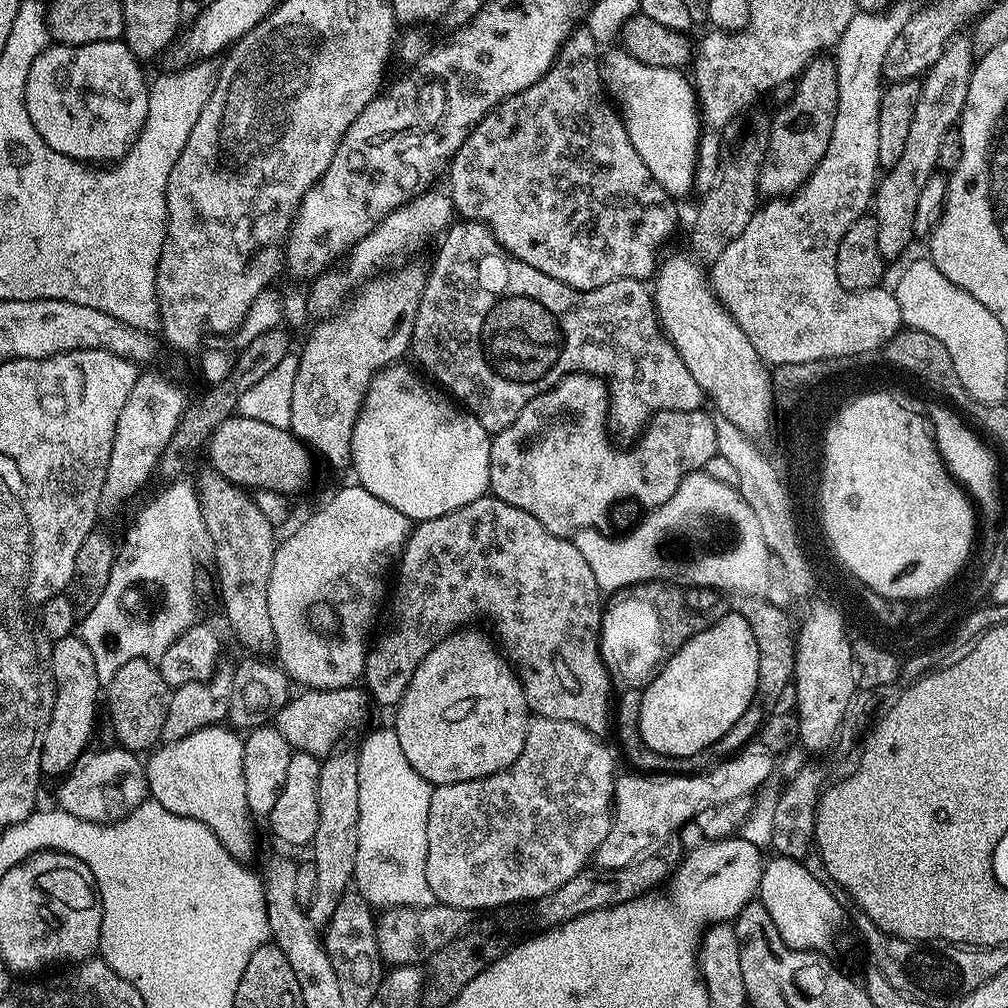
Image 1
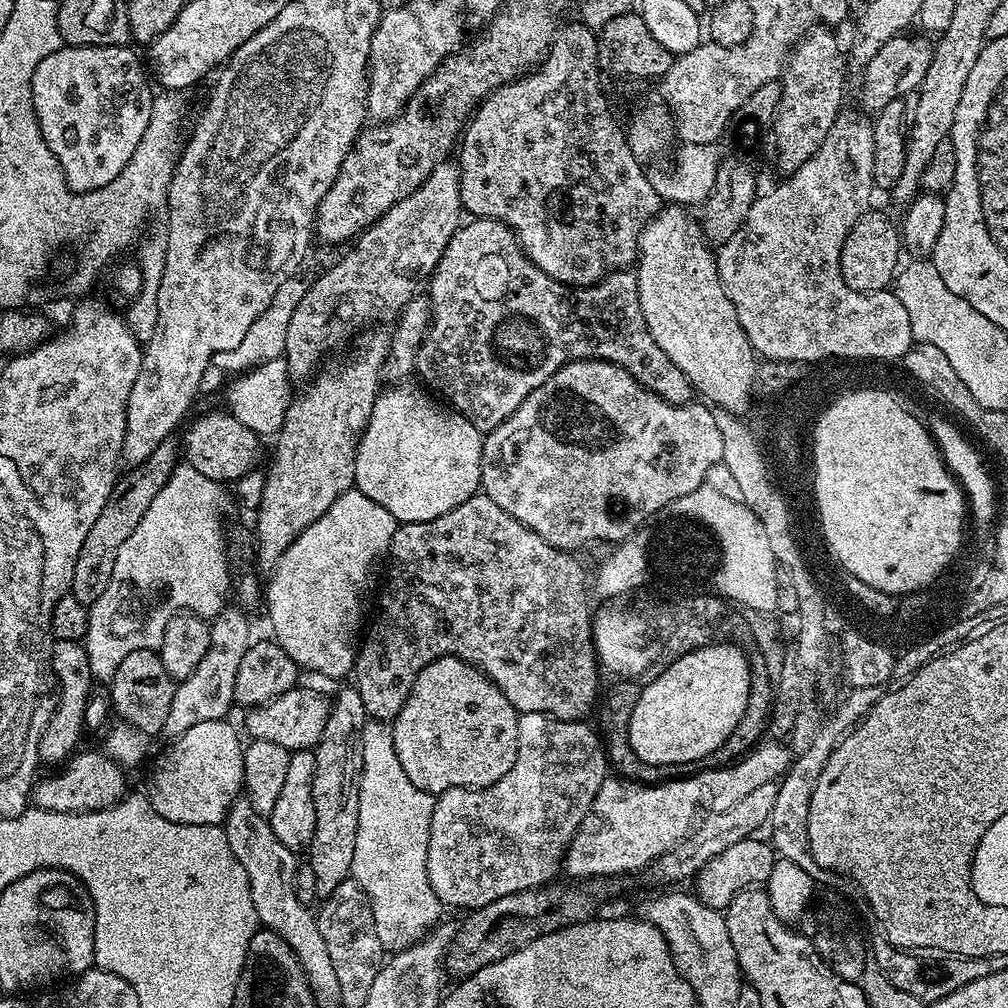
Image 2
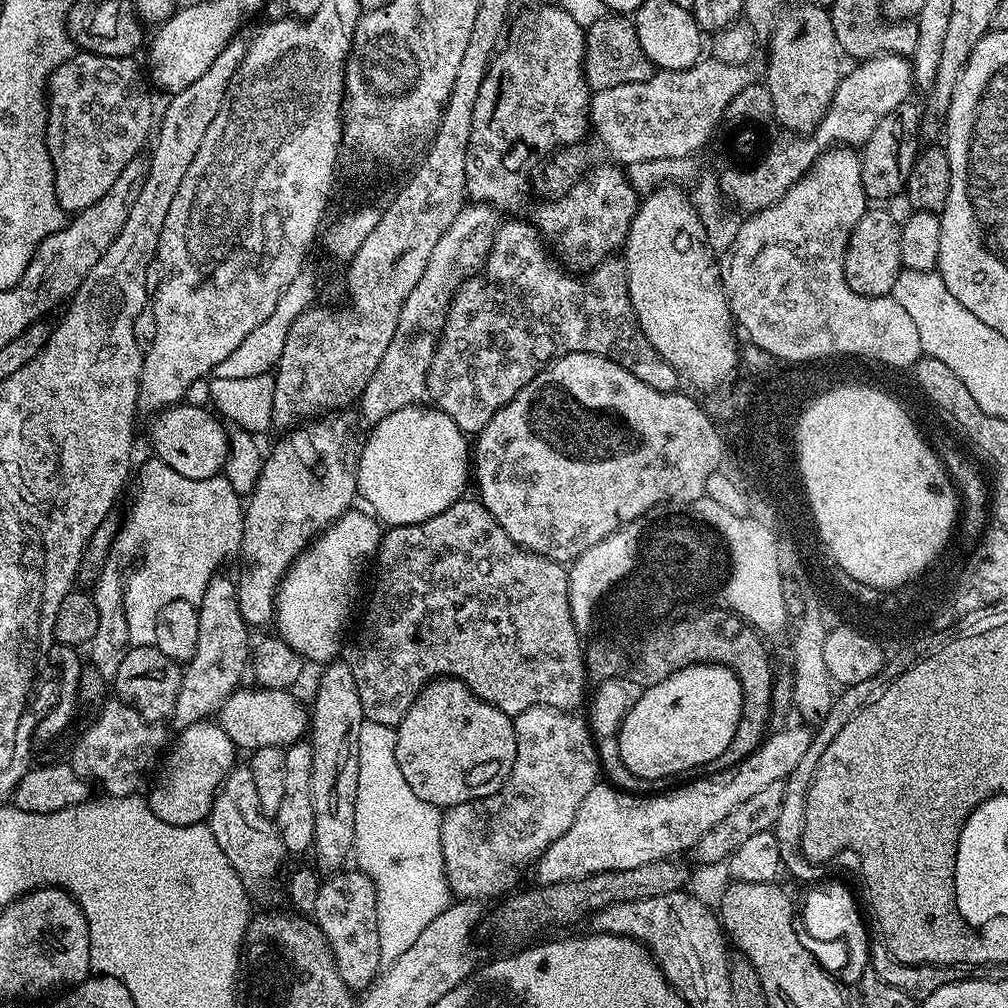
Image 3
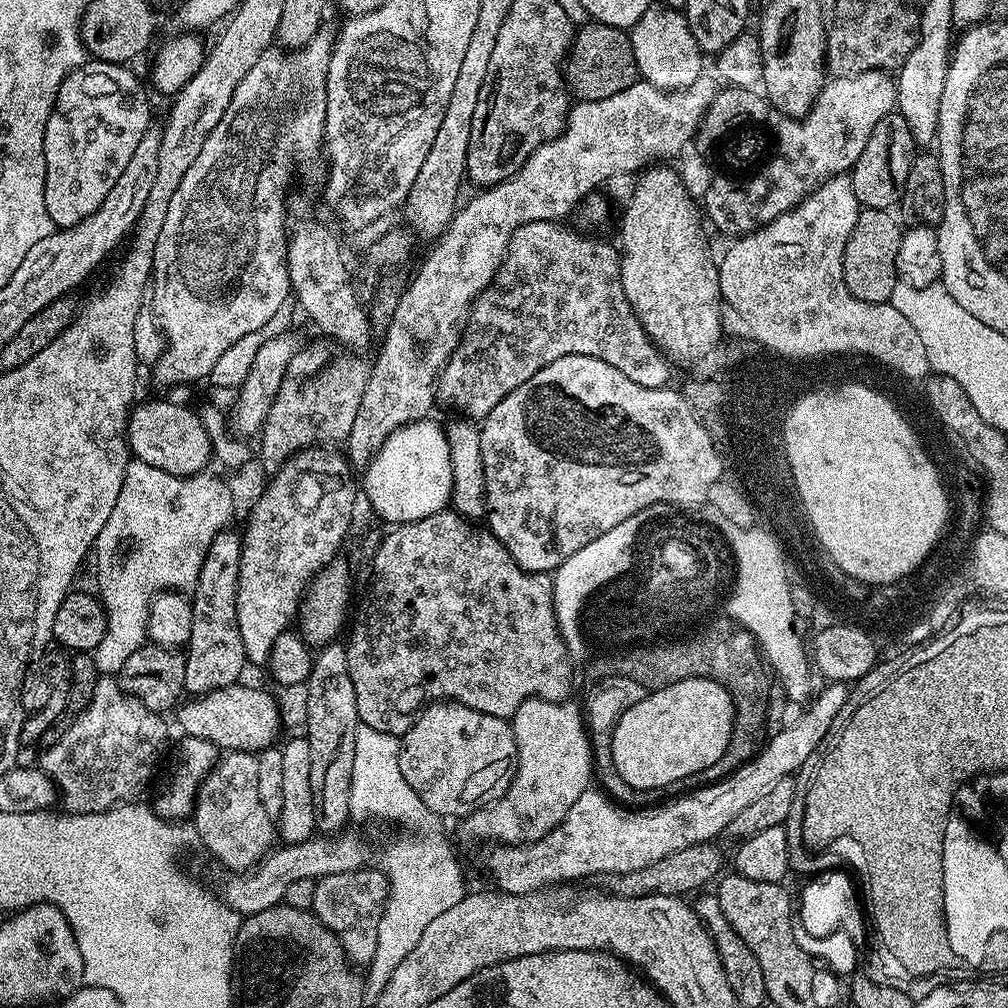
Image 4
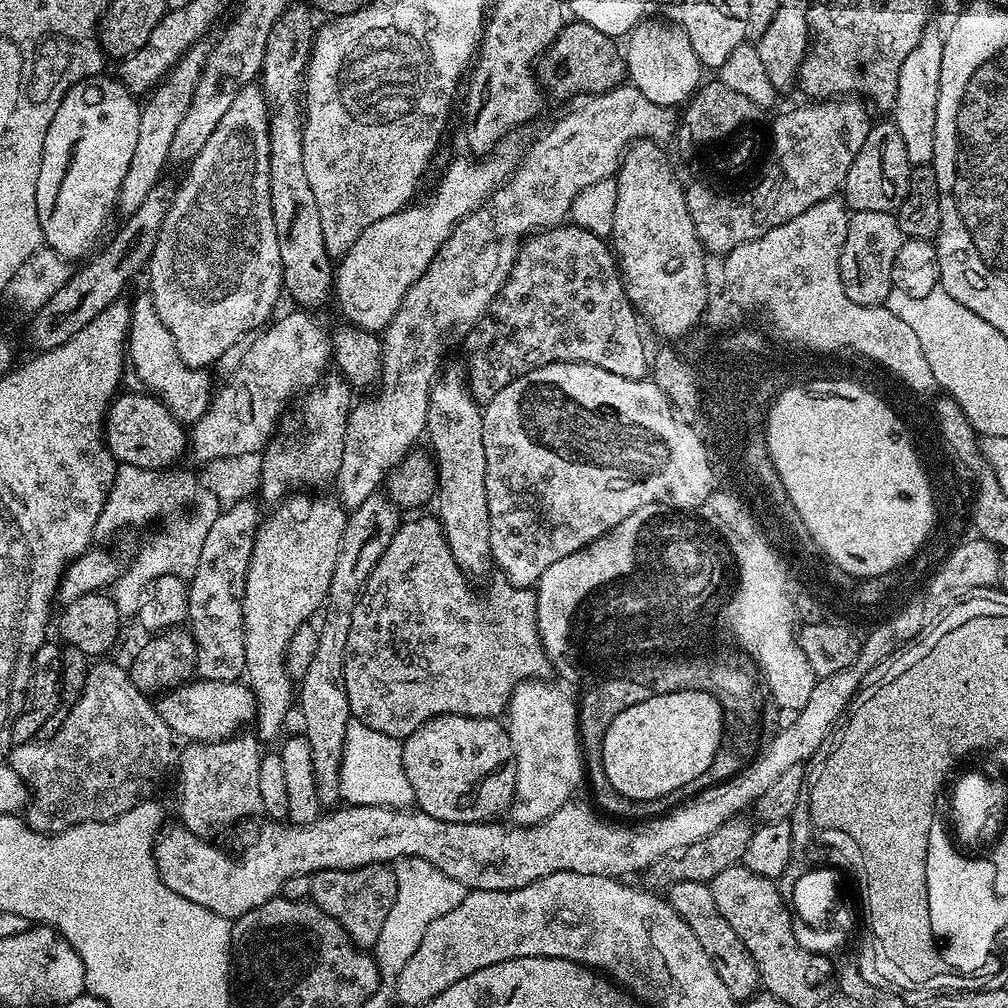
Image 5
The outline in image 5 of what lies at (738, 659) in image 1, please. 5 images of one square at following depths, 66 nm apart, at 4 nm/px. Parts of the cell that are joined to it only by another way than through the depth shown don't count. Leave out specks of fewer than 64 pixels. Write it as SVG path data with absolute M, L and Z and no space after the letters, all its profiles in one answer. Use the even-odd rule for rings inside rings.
M678 690L677 692L671 692L670 694L651 696L650 698L646 698L646 702L630 704L626 710L622 710L622 714L618 714L613 718L610 722L610 726L606 730L606 738L602 742L602 763L606 766L606 778L610 778L610 786L614 786L614 790L618 790L618 794L622 794L631 800L662 798L663 796L673 795L679 788L686 786L686 782L694 782L694 778L698 778L698 774L706 774L710 762L714 762L714 754L721 751L723 739L724 711L720 709L720 703L708 692Z

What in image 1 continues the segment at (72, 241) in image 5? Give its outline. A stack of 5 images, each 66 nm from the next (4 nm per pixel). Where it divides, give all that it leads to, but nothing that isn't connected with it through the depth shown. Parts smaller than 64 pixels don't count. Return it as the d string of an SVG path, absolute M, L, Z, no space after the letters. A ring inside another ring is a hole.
M123 39L89 44L53 43L32 60L24 87L26 114L30 114L30 122L34 122L34 130L42 134L46 146L58 150L58 154L66 154L71 160L89 166L121 160L142 130L148 113L149 81L144 80L140 68L143 68L141 61L136 59Z

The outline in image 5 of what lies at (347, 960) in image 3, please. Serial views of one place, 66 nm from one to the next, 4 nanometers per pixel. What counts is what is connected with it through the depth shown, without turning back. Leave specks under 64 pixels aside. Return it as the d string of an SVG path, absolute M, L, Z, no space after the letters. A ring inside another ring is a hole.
M387 863L367 864L361 868L350 870L322 870L312 875L311 901L317 904L330 918L334 918L350 934L350 938L356 943L357 948L365 950L375 949L378 942L378 934L382 934L382 925L390 914L390 906L394 906L394 898L398 894L395 871Z

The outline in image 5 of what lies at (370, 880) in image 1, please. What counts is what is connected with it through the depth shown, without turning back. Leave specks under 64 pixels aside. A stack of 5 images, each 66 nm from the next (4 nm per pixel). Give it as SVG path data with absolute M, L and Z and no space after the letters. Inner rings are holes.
M360 720L346 726L346 742L340 767L340 800L345 805L381 804L387 808L407 808L413 803L410 778L402 766L403 743L378 730L370 730ZM407 856L404 860L397 860L394 864L398 894L394 898L394 906L390 906L390 914L386 923L382 925L382 934L378 934L378 942L374 949L376 965L380 971L383 991L395 993L398 974L406 967L406 962L418 950L426 930L430 930L430 922L434 918L442 918L442 914L450 914L458 902L462 902L466 891L462 882L442 874L438 866L427 864L417 856Z

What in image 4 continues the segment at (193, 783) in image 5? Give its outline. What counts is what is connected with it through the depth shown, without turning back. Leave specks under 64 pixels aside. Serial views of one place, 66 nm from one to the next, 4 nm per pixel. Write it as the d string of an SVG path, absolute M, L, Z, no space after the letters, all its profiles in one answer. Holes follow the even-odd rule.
M225 751L200 783L194 805L195 833L216 860L221 860L232 874L256 867L278 840L274 817L266 814L258 794L258 762L250 752Z

